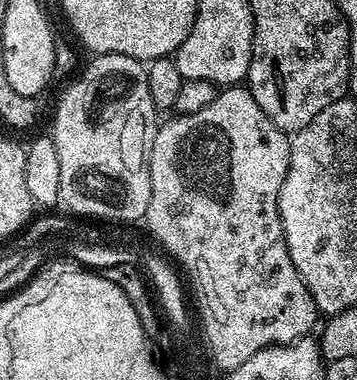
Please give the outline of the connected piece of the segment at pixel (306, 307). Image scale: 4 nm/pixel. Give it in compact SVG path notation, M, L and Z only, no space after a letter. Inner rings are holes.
M245 86L222 87L215 99L207 106L195 110L195 114L174 115L172 119L166 124L164 121L158 127L153 149L149 155L151 202L147 209L149 210L149 220L157 226L157 228L153 228L154 231L161 230L163 232L163 228L159 224L183 224L183 226L187 224L187 234L191 234L191 240L203 242L203 254L205 254L209 268L211 268L211 284L209 284L211 300L207 304L209 308L206 312L213 312L213 316L210 320L205 320L203 324L203 331L207 334L207 340L210 343L210 355L213 356L219 352L219 356L221 356L223 354L221 350L239 348L241 340L243 342L249 340L247 334L255 334L251 338L257 338L259 342L269 340L273 344L293 344L296 340L306 339L312 333L309 331L312 330L313 323L319 320L319 313L307 286L301 280L301 275L295 270L295 262L291 262L291 254L287 250L287 242L283 234L283 222L279 214L279 190L283 190L283 182L287 178L290 137L282 132L279 126L275 126L275 122L271 122L271 118L267 118L267 114L263 114L259 102L255 102L255 98Z

